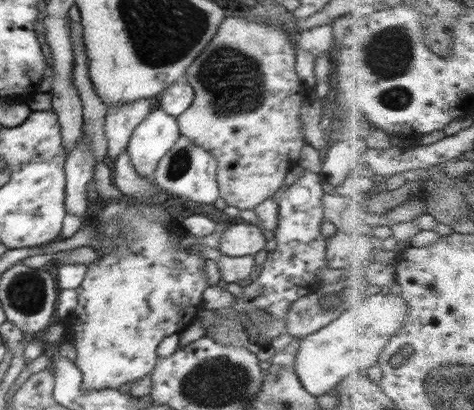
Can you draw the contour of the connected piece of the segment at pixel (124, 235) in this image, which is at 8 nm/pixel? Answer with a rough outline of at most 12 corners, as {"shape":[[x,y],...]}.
{"shape":[[161,203],[93,214],[81,389],[154,369],[203,309],[206,258]]}

